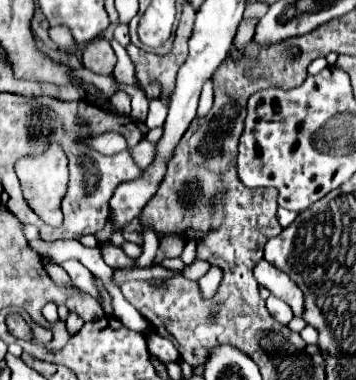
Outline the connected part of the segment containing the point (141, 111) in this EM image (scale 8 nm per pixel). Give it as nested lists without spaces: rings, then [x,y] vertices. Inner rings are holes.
[[[119,85],[119,89],[127,91],[131,95],[131,99],[133,99],[133,113],[131,113],[133,121],[145,121],[145,117],[147,117],[147,103],[149,103],[147,97],[145,97],[145,93],[139,91],[139,89],[123,87],[123,85]]]

